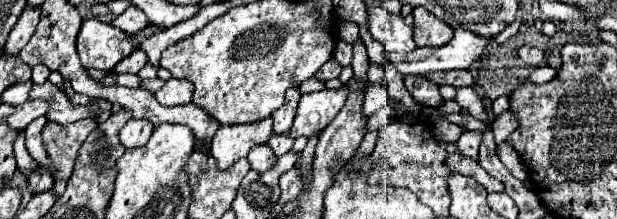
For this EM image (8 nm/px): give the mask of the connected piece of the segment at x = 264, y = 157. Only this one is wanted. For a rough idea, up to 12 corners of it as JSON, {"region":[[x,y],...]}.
{"region":[[267,143],[255,145],[247,159],[259,173],[277,163]]}

